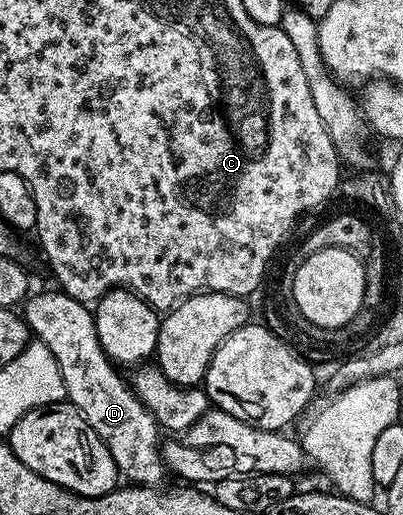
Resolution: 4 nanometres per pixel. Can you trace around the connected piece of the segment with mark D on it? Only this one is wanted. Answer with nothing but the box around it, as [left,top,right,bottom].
[21,289,165,486]

